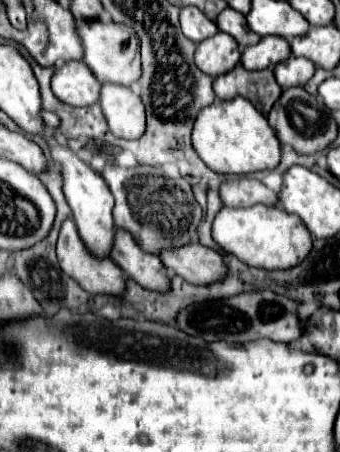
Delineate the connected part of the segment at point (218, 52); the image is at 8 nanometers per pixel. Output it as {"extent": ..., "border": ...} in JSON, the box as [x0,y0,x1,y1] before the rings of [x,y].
{"extent":[195,32,241,76],"border":[[[217,32],[211,38],[205,38],[197,44],[195,50],[195,64],[199,70],[207,72],[209,76],[219,76],[235,68],[241,58],[239,44],[227,36],[225,32]]]}

